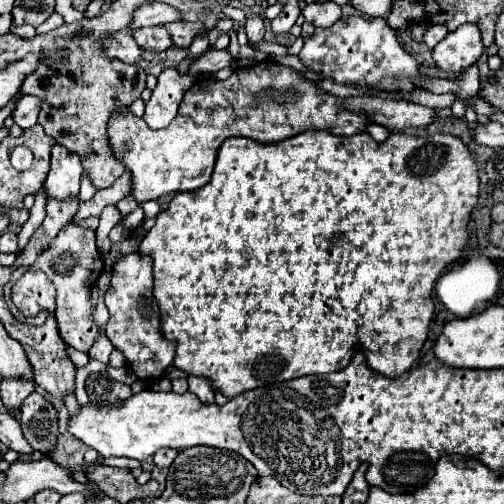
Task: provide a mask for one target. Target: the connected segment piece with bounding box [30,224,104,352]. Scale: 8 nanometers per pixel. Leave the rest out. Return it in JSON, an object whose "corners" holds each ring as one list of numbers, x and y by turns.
{"corners":[[66,224,30,268,42,270,56,288,54,316,56,316,58,332,62,340,76,350,88,352,94,342,94,336,98,336,98,330,92,324,94,308,90,304,90,288,92,288,92,278,98,278,104,270,104,260,96,248,94,230,82,228,78,224]]}

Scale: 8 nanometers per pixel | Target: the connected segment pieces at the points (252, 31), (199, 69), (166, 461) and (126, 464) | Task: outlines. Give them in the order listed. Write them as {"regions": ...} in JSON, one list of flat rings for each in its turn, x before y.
{"regions":[[[252,14,250,18,246,18,246,34,248,34,248,40,250,42,260,42,264,40,264,18,260,14]],[[208,50,200,58,192,60,190,74,204,74,204,72,218,72,228,68,236,58,228,50]],[[162,448,162,450,158,450,156,454,154,454,154,464,158,466,158,468,164,468,164,466,170,466,172,462,174,462,174,458,176,458,176,450,172,450,172,448]],[[98,458,96,462,102,466,116,466,116,468,128,468,128,470,140,466,138,460,130,460,130,458]]]}

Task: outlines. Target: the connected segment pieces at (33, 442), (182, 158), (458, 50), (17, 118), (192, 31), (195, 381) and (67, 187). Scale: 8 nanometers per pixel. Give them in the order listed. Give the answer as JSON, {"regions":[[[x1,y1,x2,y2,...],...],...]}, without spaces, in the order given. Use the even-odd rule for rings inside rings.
{"regions":[[[32,392,22,402,22,432,30,446,38,452,52,452,58,440,56,408,38,392]],[[264,60,252,66,236,68,228,80,216,80,214,76,196,80,194,86,186,90,176,118,164,130,158,130,158,132,150,130,146,122,142,118,136,118,130,110,114,114,114,118,110,120,110,144,114,146,118,160,122,160,124,166,132,172,132,184,134,184,132,196,142,204,146,200,158,200,170,192,174,194,174,192,196,190,196,188,202,188,202,184,208,184,214,170,218,148,230,136,246,136,262,144,280,142,306,130,324,130,324,128,340,136,342,134,352,136,352,134,364,132,370,122,372,120,368,118,368,114,346,110,342,98,336,98,324,92,320,86,306,80,290,66],[124,142,130,146,130,150,122,148]],[[464,24,440,40,432,52,434,62,444,72,460,72,478,62,484,52,480,30,474,24]],[[22,96,18,100,18,104,16,104,14,114,12,114,14,124,18,124,22,130,32,128,36,124,36,120,38,120,40,104,42,102,38,102,38,98,34,98,34,96]],[[176,22,176,24,168,24,166,26,168,32,174,38,174,46,178,48,188,48,192,44,192,40,196,36,200,36,202,30,206,30,206,26,202,22]],[[188,376,188,392,192,392,194,396,198,396,198,400,202,404,214,404,214,392,210,388,210,382,206,382,206,378,198,378,198,376]],[[64,146,52,148,52,164,46,178,48,198,74,198,80,190,82,162,80,156]]]}

